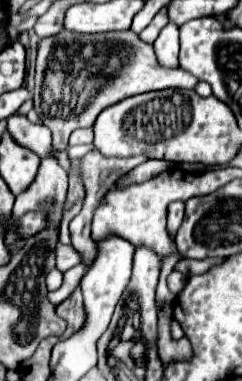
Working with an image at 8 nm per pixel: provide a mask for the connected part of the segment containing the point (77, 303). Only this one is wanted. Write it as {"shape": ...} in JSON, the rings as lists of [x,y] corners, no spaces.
{"shape":[[[79,288],[65,302],[57,306],[57,316],[61,316],[67,322],[67,330],[61,338],[69,338],[77,330],[81,330],[81,324],[85,324],[85,306]]]}

